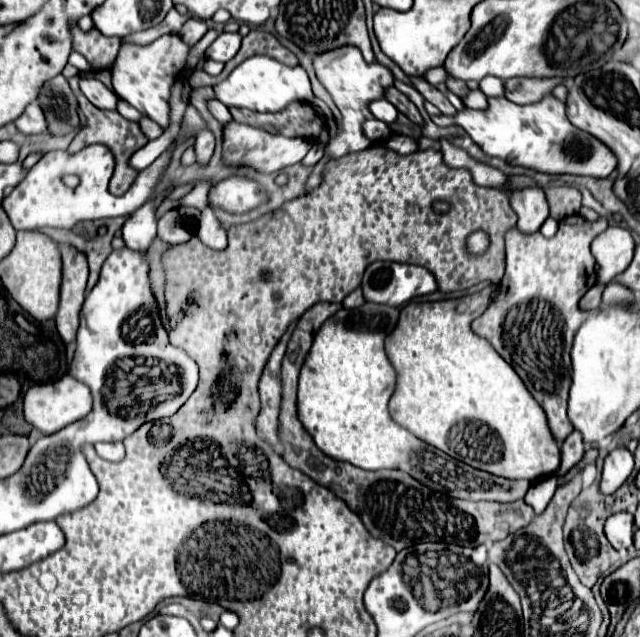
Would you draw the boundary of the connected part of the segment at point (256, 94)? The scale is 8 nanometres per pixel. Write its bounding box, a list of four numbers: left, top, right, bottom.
[212,55,314,111]

